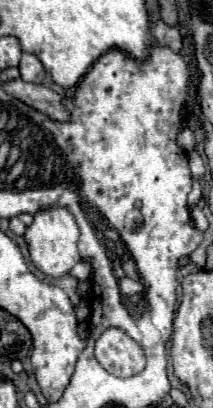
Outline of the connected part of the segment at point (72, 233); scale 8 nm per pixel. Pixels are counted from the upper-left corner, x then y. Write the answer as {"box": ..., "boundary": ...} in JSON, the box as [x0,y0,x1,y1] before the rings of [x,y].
{"box":[24,208,80,278],"boundary":[[[52,208],[52,210],[42,210],[34,216],[32,226],[26,230],[24,240],[28,244],[28,252],[30,252],[30,260],[32,264],[46,276],[50,278],[62,278],[66,276],[72,266],[80,260],[78,254],[78,226],[74,216],[68,210],[62,208]]]}

